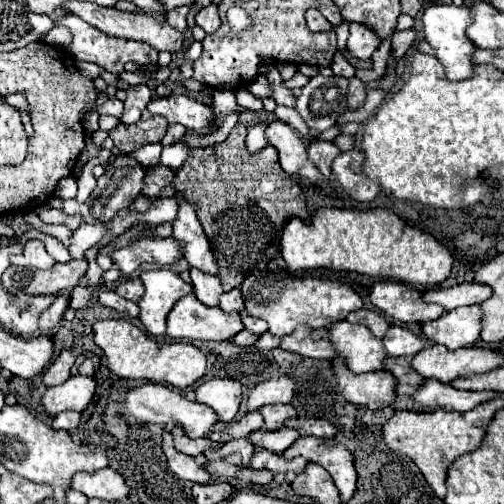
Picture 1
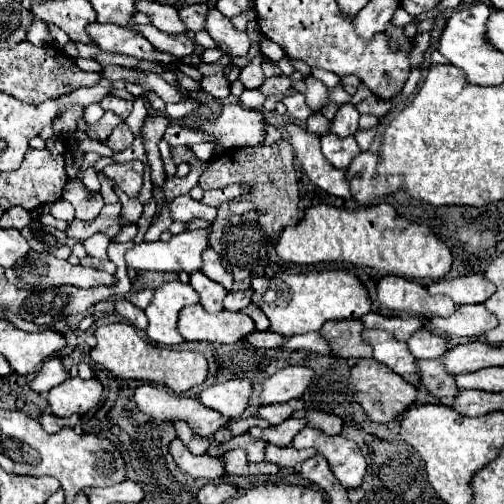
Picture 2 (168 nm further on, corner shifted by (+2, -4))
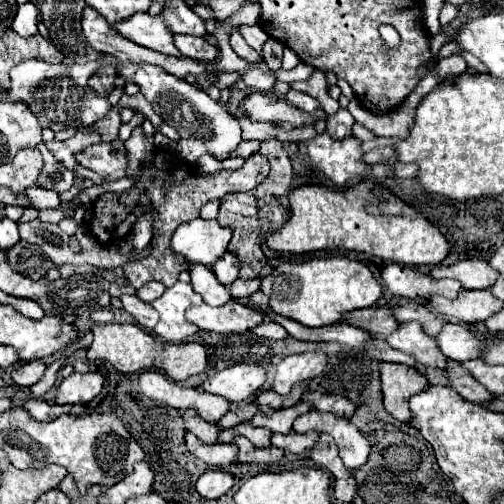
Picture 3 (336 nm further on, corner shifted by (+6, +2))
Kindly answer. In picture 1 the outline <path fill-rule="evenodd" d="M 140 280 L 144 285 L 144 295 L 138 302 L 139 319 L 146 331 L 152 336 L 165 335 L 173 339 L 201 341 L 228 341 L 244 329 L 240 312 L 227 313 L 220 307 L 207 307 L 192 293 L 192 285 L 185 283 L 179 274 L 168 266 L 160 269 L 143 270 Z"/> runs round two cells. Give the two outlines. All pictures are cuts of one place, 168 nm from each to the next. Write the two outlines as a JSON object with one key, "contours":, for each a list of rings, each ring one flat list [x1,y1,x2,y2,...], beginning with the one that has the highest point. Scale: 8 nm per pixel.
{"contours":[[[168,266,160,269,143,270,140,280,144,285,144,295,138,302,139,319,152,336,166,334,166,320,175,303,192,292,192,285,185,283,179,274]],[[192,292,179,299,166,320,166,334,173,339,228,341,244,329,240,312,227,313,207,307]]]}

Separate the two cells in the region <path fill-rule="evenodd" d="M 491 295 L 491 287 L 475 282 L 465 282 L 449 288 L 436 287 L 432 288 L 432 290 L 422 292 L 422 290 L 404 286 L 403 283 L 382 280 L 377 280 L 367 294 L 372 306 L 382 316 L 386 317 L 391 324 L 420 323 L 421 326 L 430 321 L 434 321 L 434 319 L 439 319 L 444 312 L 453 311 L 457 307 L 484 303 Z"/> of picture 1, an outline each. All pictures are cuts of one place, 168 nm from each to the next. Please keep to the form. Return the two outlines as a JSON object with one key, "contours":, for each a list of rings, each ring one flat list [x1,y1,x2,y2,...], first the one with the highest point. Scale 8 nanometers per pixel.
{"contours":[[[377,280,367,296,391,324,420,323,422,326,444,314,443,307,423,302,422,290,399,282]],[[465,282,449,288,432,288,422,292,423,302,441,306,444,312,457,309,457,307,477,305,484,303,492,295,491,287,488,285]]]}

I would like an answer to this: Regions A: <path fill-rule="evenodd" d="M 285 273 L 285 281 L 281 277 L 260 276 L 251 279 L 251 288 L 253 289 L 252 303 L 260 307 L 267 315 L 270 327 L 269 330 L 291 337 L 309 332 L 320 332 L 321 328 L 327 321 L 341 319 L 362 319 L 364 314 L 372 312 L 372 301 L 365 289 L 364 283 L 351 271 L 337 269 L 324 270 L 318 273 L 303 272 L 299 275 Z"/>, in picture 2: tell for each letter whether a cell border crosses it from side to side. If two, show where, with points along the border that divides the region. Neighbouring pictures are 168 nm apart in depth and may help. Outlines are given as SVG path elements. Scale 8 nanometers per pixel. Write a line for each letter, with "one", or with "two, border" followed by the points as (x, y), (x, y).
A: one

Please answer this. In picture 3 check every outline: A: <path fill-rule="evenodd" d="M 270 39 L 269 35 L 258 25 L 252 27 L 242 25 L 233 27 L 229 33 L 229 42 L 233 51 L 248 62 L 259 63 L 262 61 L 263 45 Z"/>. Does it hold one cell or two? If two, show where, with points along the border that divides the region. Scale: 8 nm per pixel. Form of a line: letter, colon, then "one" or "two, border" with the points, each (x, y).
A: two, border (240, 28), (240, 34), (261, 56)

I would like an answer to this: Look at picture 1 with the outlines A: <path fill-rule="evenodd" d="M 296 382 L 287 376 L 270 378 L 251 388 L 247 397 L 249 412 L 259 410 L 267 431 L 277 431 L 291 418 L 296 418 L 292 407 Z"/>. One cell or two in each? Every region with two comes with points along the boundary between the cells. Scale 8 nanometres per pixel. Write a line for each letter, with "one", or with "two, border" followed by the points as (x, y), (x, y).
A: two, border (291, 404), (267, 404), (257, 409)

